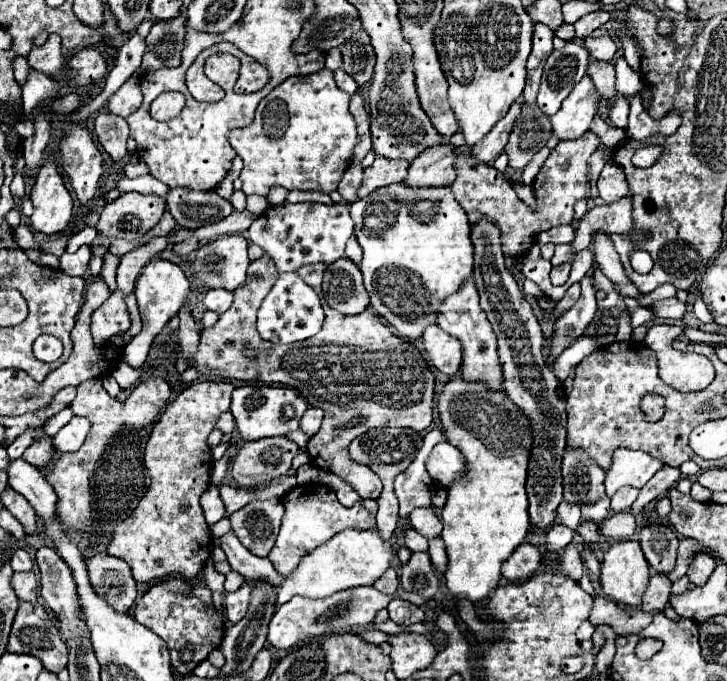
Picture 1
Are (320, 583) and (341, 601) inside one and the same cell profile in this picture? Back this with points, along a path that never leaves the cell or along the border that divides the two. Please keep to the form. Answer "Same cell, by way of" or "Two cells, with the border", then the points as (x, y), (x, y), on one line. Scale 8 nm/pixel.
Two cells, with the border (278, 606), (288, 603), (297, 595), (311, 599), (327, 598), (342, 590), (374, 585)

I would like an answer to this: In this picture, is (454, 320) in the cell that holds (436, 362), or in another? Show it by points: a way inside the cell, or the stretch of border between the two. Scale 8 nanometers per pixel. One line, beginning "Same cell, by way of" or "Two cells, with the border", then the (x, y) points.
Two cells, with the border (436, 323), (438, 323), (442, 330), (445, 330), (461, 342), (463, 362), (461, 363), (459, 375)

